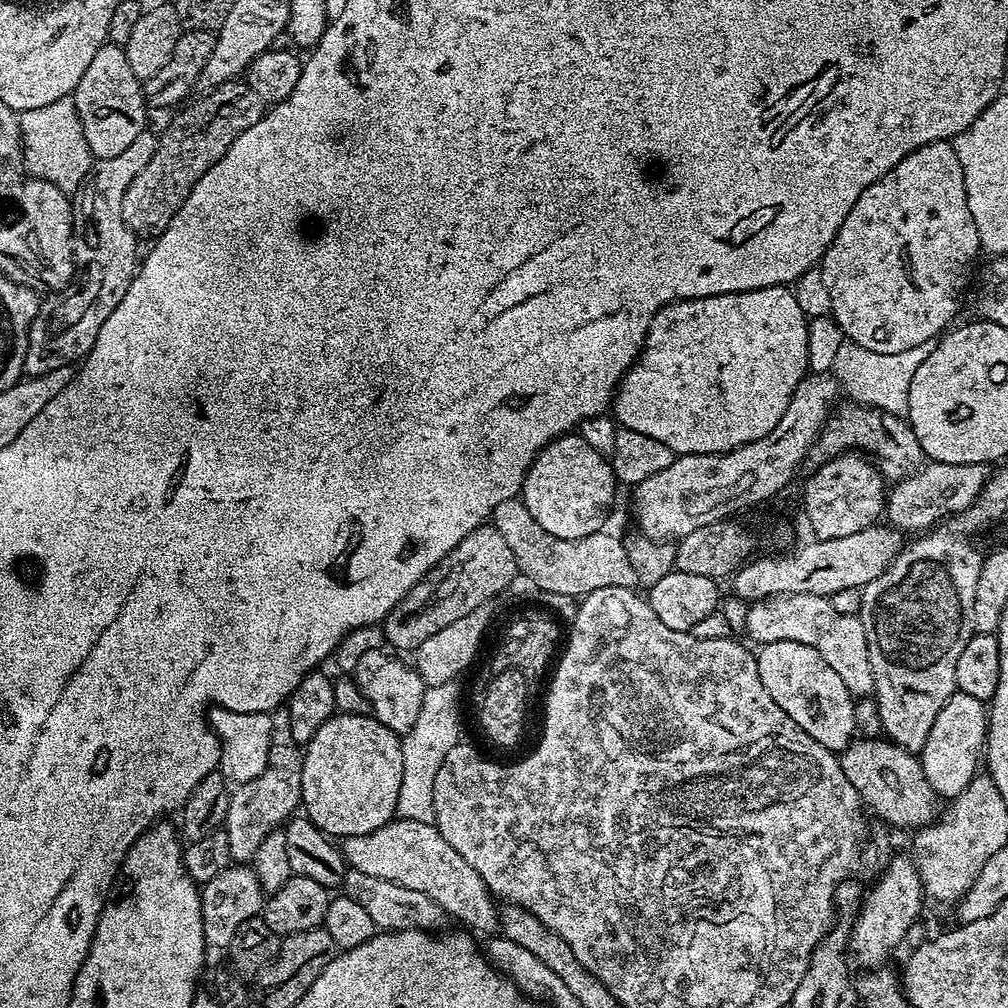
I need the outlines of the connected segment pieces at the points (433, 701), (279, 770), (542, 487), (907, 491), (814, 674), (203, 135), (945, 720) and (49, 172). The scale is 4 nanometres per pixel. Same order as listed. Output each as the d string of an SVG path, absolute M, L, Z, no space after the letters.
M456 680L442 682L425 687L422 698L422 710L418 710L418 718L408 732L403 733L400 745L402 746L402 790L398 790L396 816L402 820L433 823L434 814L434 778L438 778L438 766L442 766L442 758L454 750L456 744L461 743L460 736L460 688Z
M283 707L272 712L229 712L212 710L206 719L220 740L220 767L228 787L230 806L228 817L223 822L222 831L230 838L230 854L233 861L250 862L266 839L266 834L277 831L301 807L302 794L302 755L301 745L294 742L290 734L290 718Z
M569 434L551 440L534 458L524 479L522 499L526 510L530 510L530 518L534 518L546 534L577 540L607 525L604 523L608 520L616 488L618 481L612 473L609 457L594 450L579 434Z
M925 463L911 476L899 481L886 496L886 520L905 534L920 534L973 504L990 479L986 464Z
M770 642L756 652L758 662L758 678L762 678L762 686L766 686L770 698L798 722L814 742L826 746L837 754L848 747L857 735L854 722L856 700L846 690L846 682L838 678L838 674L810 646L802 646L802 642Z
M228 81L202 94L204 95L200 98L195 97L174 114L177 115L172 124L164 134L161 133L157 141L153 158L150 158L145 169L134 178L134 181L130 182L130 187L126 190L125 197L122 198L123 221L138 236L143 236L145 233L149 238L154 238L163 233L170 219L178 212L186 198L189 197L190 191L197 185L198 179L210 170L214 162L226 154L226 150L233 144L238 134L255 129L254 126L263 121L266 103L245 81Z
M957 689L938 712L938 717L923 744L923 750L918 754L926 780L939 797L946 797L946 800L955 799L978 774L977 766L979 762L981 765L987 736L987 703Z
M72 96L58 98L58 102L50 106L38 106L38 110L19 113L19 118L22 160L28 163L27 171L37 180L49 180L63 192L75 193L94 163L90 146L86 146L86 134L82 134L75 99Z

